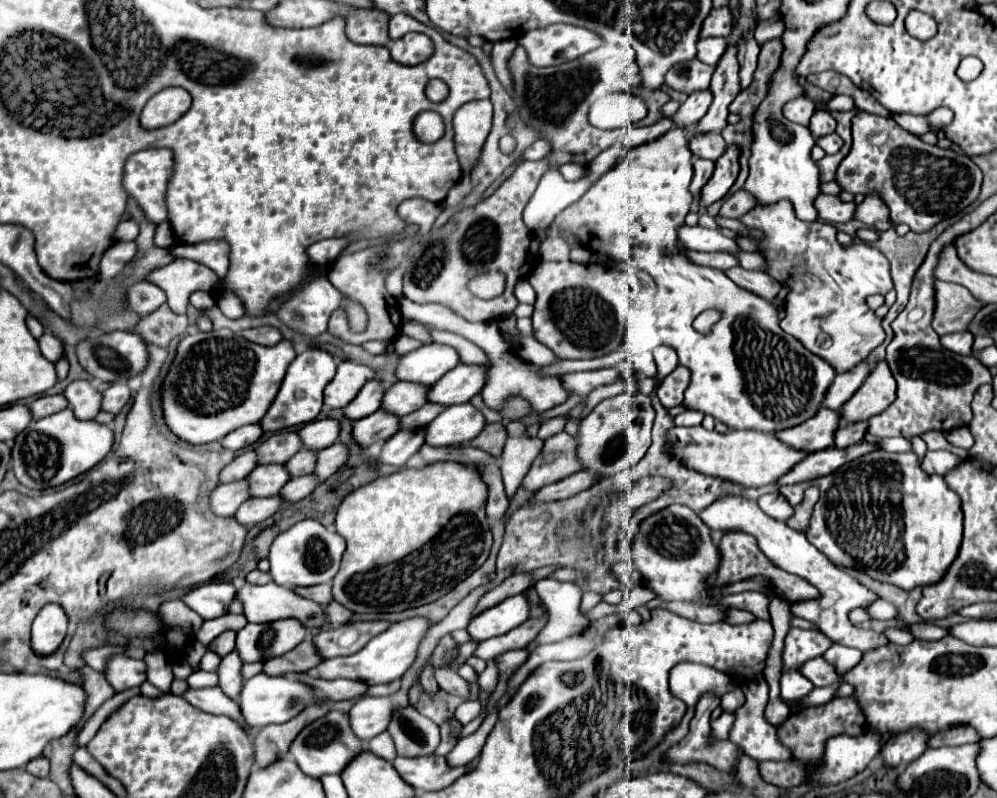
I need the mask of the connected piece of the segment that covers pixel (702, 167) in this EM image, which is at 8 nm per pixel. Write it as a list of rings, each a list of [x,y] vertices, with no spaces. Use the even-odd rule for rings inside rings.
[[[694,158],[692,166],[694,166],[694,178],[692,178],[690,190],[692,190],[692,196],[698,200],[700,192],[702,192],[702,186],[710,180],[710,176],[714,172],[714,162],[702,160],[702,158]]]

